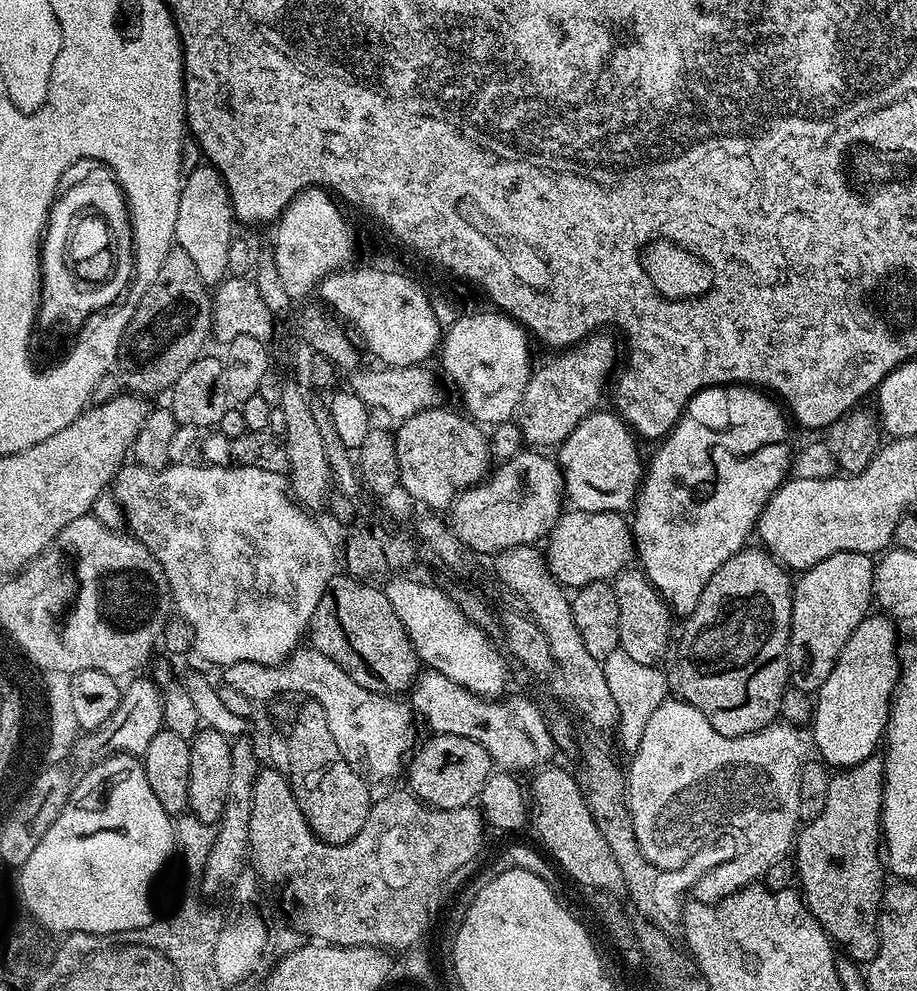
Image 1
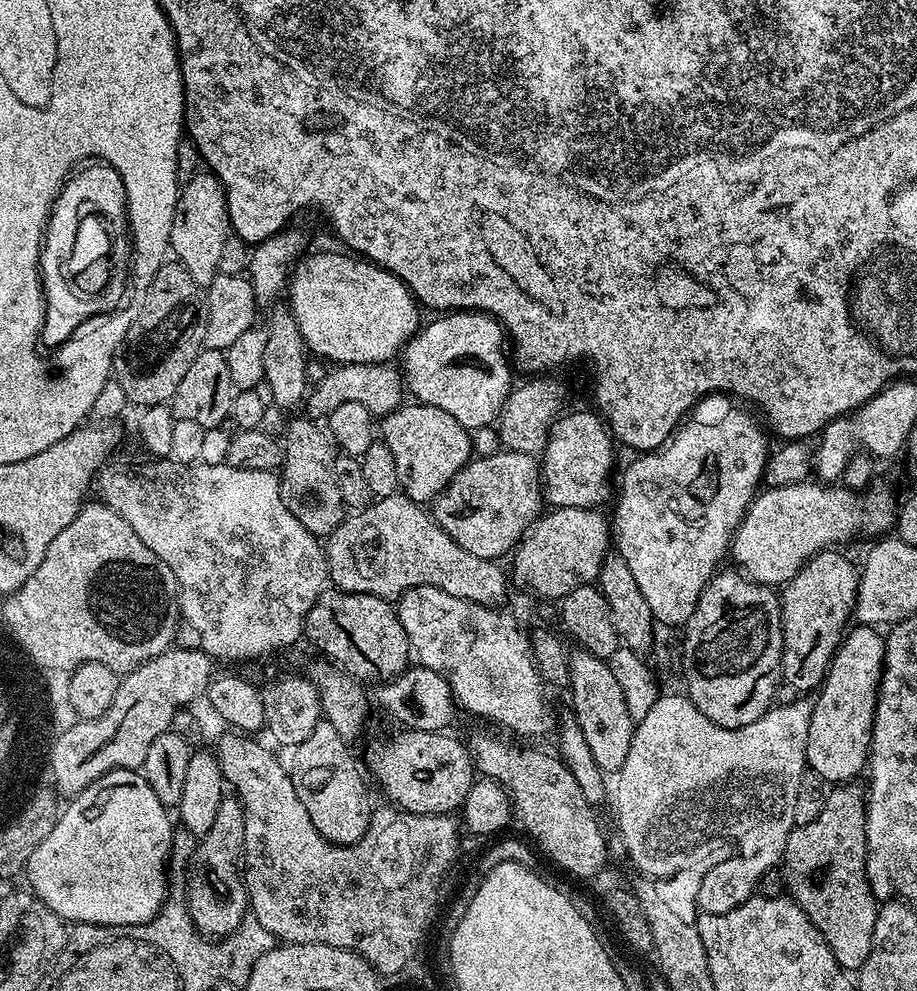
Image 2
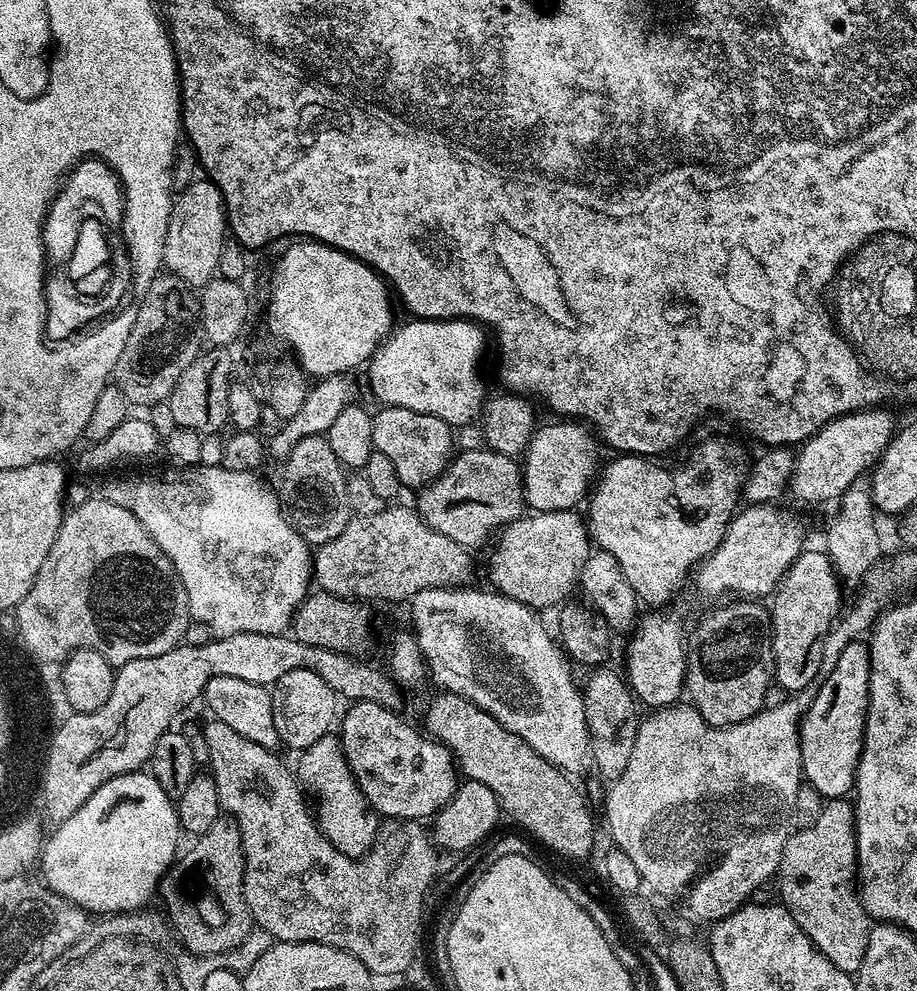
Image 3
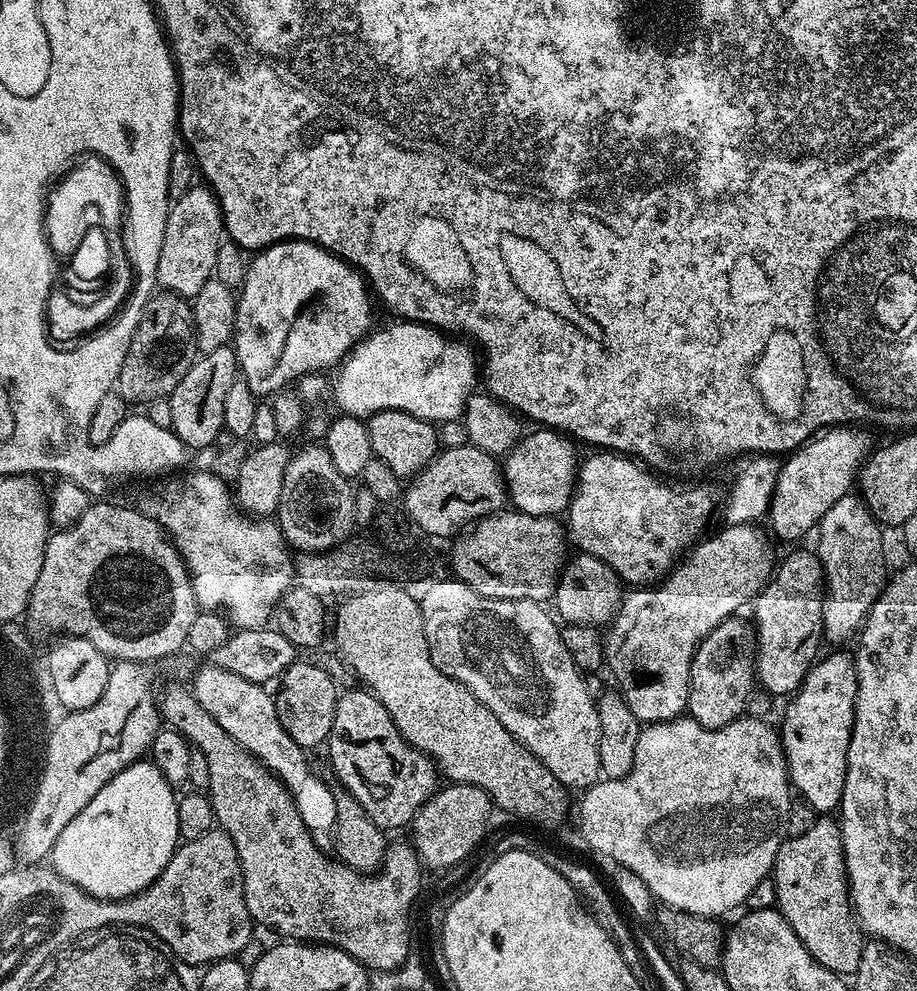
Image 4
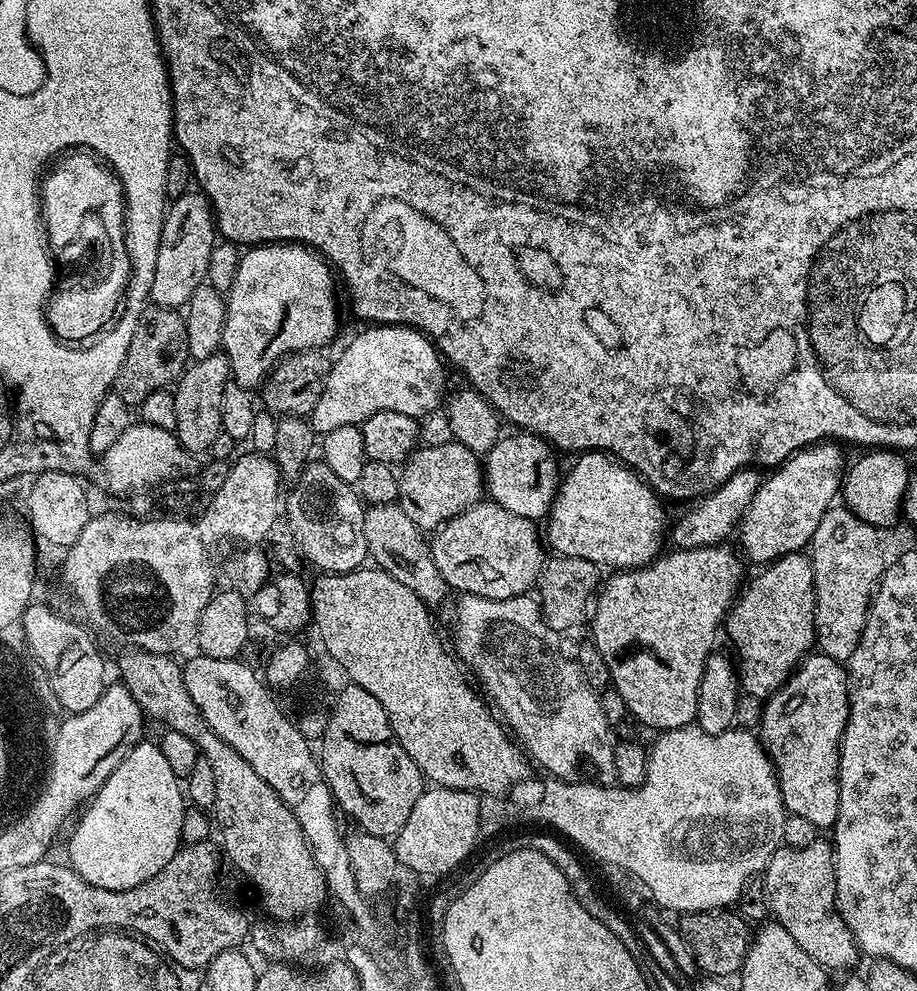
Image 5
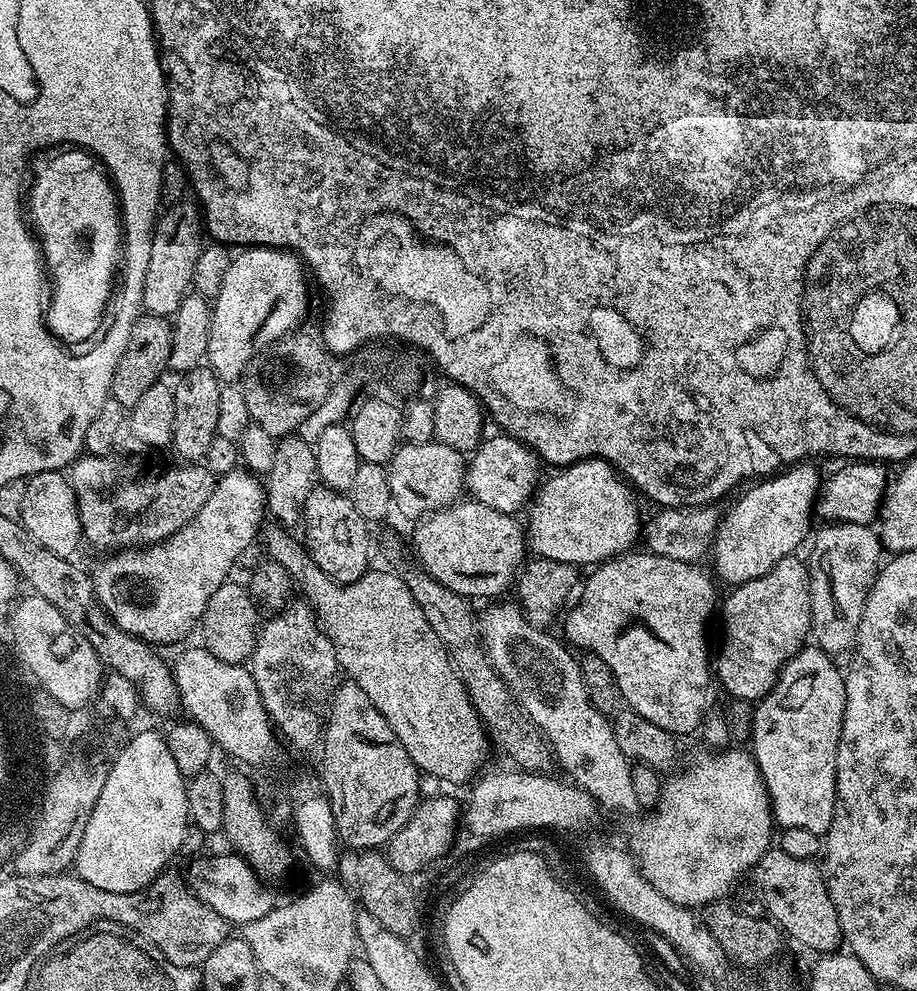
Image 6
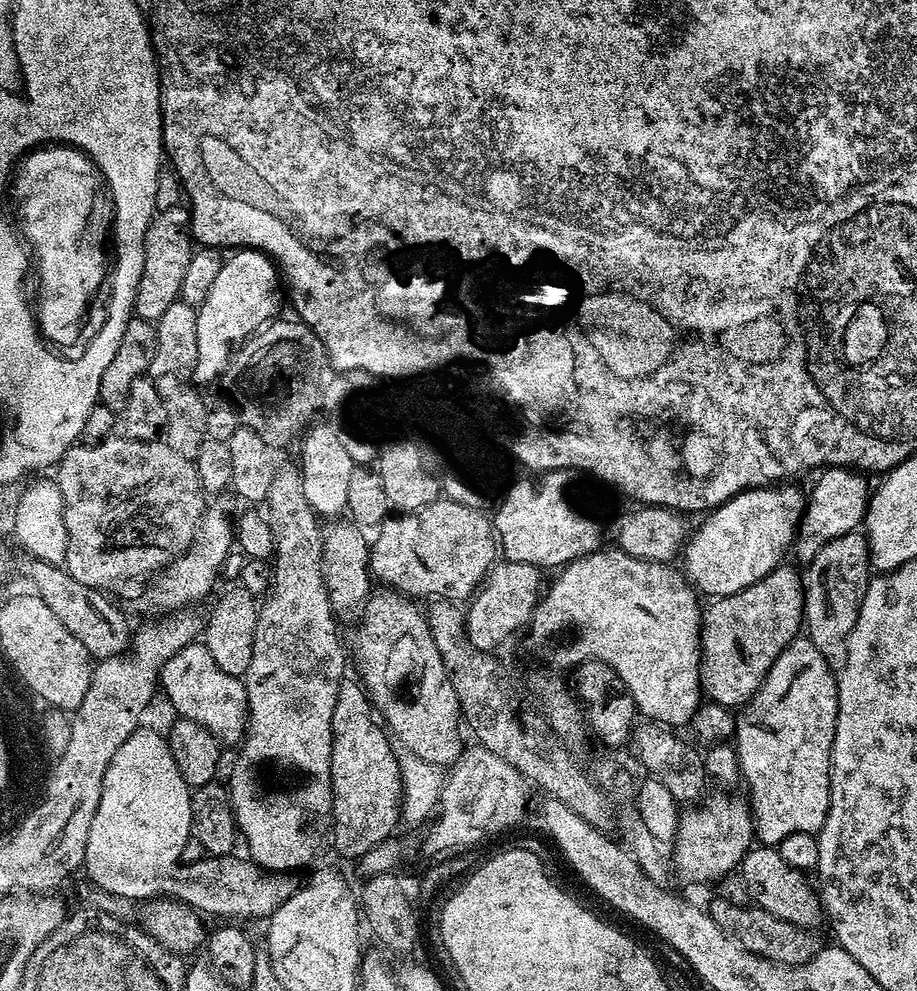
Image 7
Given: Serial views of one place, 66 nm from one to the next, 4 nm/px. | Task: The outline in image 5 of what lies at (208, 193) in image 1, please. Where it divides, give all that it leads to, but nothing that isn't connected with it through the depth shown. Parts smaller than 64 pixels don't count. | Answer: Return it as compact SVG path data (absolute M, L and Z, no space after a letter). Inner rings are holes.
M189 190L167 205L162 226L162 242L158 242L158 263L150 300L157 308L183 309L195 288L208 279L211 251L218 243L218 229L208 197L199 190Z

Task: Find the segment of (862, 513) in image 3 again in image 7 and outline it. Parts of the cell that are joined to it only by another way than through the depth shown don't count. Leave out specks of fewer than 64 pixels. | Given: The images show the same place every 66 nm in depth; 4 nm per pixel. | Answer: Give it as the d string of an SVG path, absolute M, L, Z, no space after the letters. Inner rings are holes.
M860 530L847 532L826 542L826 546L822 546L806 565L806 575L803 577L806 634L835 672L844 668L849 657L850 631L857 624L858 610L861 609L869 579L868 538Z

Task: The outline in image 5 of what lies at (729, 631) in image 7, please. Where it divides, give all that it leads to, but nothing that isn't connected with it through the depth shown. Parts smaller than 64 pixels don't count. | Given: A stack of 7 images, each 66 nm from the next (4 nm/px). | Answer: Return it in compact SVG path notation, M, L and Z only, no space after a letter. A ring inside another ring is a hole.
M803 551L773 560L761 572L764 572L761 576L743 585L738 599L729 608L726 632L728 628L728 636L736 647L734 660L738 665L739 687L764 702L788 681L800 667L801 660L813 651L816 591L812 562Z

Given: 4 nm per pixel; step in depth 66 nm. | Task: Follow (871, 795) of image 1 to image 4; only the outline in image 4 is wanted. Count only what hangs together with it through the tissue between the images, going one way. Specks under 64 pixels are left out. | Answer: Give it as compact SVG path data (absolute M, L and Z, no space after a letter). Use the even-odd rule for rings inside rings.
M824 816L818 818L806 834L787 837L775 856L772 879L777 911L790 923L811 956L831 972L855 975L866 934L856 920L848 894L839 823Z

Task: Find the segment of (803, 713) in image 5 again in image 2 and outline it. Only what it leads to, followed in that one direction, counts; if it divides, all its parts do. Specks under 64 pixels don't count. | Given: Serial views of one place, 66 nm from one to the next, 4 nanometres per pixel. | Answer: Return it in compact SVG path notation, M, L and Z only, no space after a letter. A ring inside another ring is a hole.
M856 626L841 639L840 646L832 655L832 665L824 683L815 693L816 705L810 718L810 730L806 742L806 764L829 785L843 785L857 779L856 775L865 771L868 754L872 747L872 727L876 713L876 700L880 696L880 680L884 677L884 641L875 627Z

